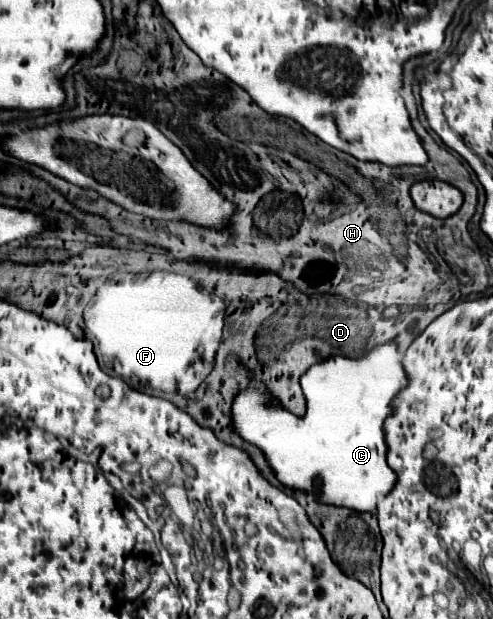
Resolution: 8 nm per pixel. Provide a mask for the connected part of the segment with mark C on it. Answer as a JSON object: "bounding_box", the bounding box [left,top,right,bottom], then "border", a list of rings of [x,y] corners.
{"bounding_box":[232,343,406,513],"border":[[[384,343],[362,359],[334,355],[312,365],[302,375],[302,391],[308,407],[302,419],[276,405],[264,385],[256,381],[250,391],[236,397],[232,425],[242,439],[256,443],[264,451],[280,483],[296,489],[312,489],[312,479],[322,477],[320,501],[374,513],[378,499],[388,495],[396,483],[396,475],[386,465],[382,425],[392,413],[392,399],[404,385],[406,373],[396,343]]]}

